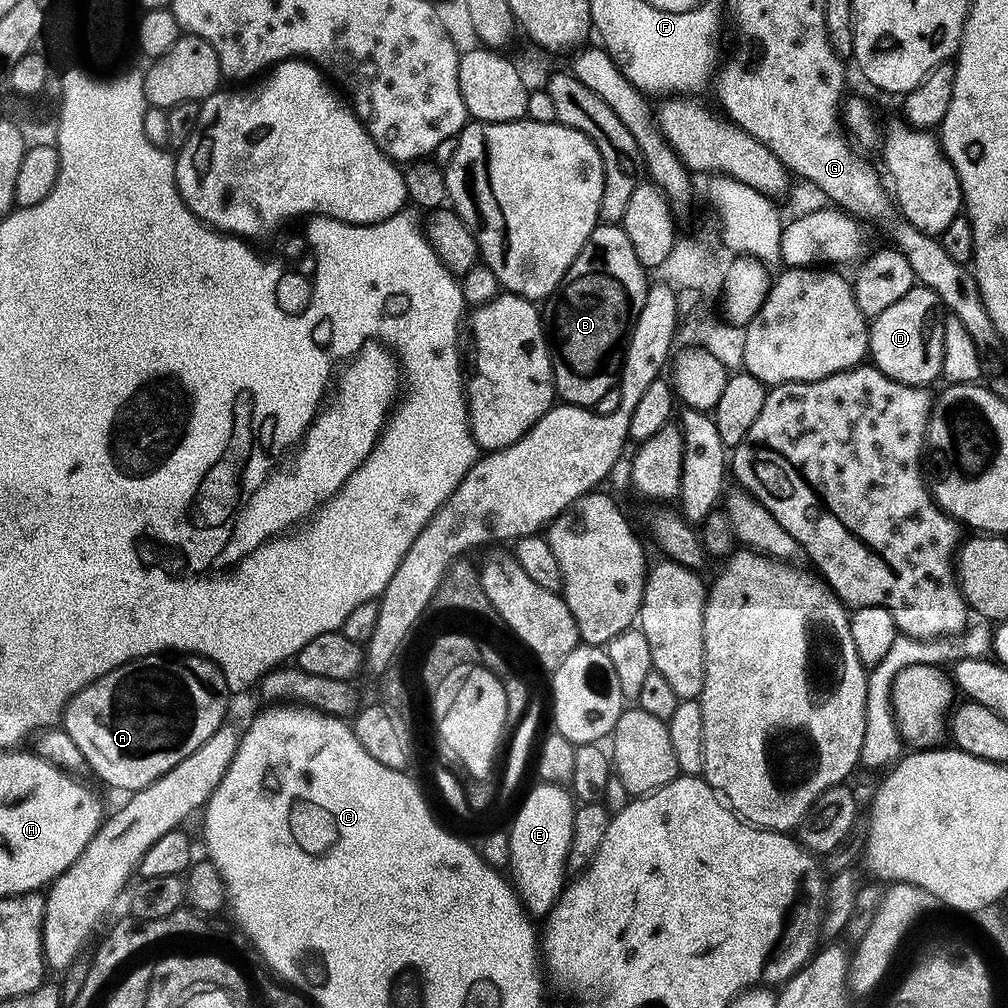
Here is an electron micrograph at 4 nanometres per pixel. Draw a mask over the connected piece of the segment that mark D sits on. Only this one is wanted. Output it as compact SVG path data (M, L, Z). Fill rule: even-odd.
M916 284L897 302L871 319L868 349L871 363L884 376L904 385L925 387L941 375L943 328L941 297L928 287Z

